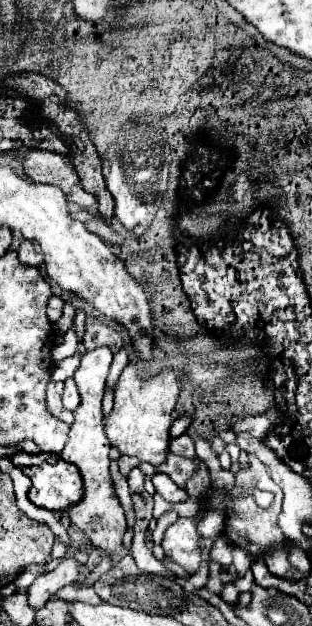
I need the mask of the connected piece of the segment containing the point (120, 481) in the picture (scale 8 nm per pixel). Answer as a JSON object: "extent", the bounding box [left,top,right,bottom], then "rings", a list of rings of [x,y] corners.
{"extent":[110,460,135,529],"rings":[[[112,460],[110,462],[110,474],[113,480],[116,495],[118,496],[125,511],[127,526],[132,529],[135,524],[133,502],[129,492],[127,478],[120,474],[118,461]]]}

